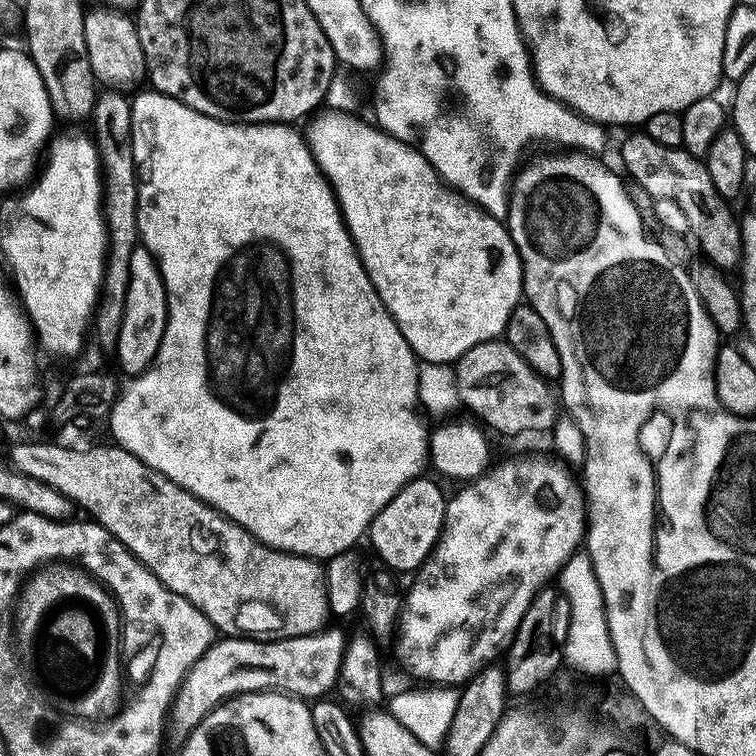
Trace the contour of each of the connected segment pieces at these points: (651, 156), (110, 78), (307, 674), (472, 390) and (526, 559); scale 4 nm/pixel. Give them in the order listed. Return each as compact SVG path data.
M643 134L628 136L620 148L620 156L631 179L650 194L653 201L670 198L678 202L682 214L686 214L688 232L700 243L707 263L721 270L735 269L742 260L744 239L740 237L741 221L732 213L733 205L710 182L707 163L691 156L683 147L671 148L654 142L654 138Z
M116 10L85 11L84 33L86 34L86 54L90 62L90 70L96 76L97 85L108 90L139 89L140 83L145 83L148 67L146 58L142 54L142 42L138 42L136 21L131 17L124 17Z
M325 627L314 636L217 639L198 658L198 662L194 662L177 689L166 724L166 740L168 738L175 746L183 745L205 712L211 712L217 704L223 704L241 692L275 690L305 702L327 697L331 693L328 691L337 687L340 678L346 639L346 632L332 627Z
M503 339L470 346L466 354L454 361L454 367L461 405L480 416L481 425L489 424L504 436L516 436L519 432L547 433L555 425L558 409L548 389L551 388L549 381L536 373Z
M512 456L509 458L509 460L502 461L501 464L493 463L491 467L485 471L483 476L478 476L475 480L465 483L463 487L461 487L464 489L462 489L461 492L453 498L453 500L451 497L451 499L447 501L446 507L444 509L444 529L440 531L440 538L436 542L436 547L433 548L432 553L428 555L428 559L420 565L418 571L415 573L414 579L416 579L416 581L413 582L412 589L409 590L408 596L406 592L406 599L402 604L402 615L398 621L398 636L400 632L400 641L398 641L396 644L396 652L398 655L400 655L401 662L404 663L405 666L408 667L418 679L420 679L417 681L431 682L436 686L460 686L471 680L472 677L475 676L476 673L479 672L481 668L485 667L485 665L487 665L489 662L495 661L492 659L495 658L496 651L498 651L499 648L500 651L507 649L513 634L516 632L516 627L522 622L522 614L526 614L526 610L530 606L530 602L533 600L533 598L535 598L535 596L540 593L541 588L545 587L545 585L551 581L548 580L551 578L551 576L553 579L553 577L559 573L560 569L564 567L564 563L566 563L566 561L571 558L572 553L581 547L582 541L586 536L586 493L582 487L581 481L577 479L577 477L575 480L575 478L563 468L565 465L561 463L559 459L553 459L554 460L551 460L551 458L548 456Z

